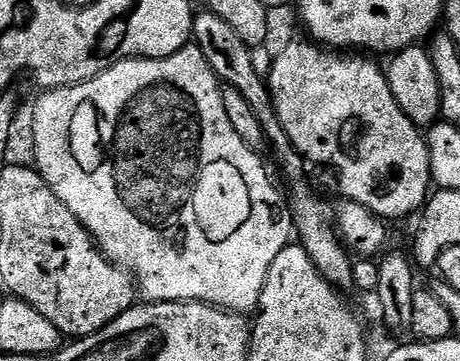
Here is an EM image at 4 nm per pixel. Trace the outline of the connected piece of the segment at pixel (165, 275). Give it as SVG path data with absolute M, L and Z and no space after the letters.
M187 44L182 47L180 52L176 52L172 56L164 56L163 58L124 58L122 61L114 63L102 74L97 74L92 80L78 82L74 86L60 86L57 90L47 90L41 96L43 98L34 106L34 154L38 157L36 169L44 181L52 188L52 192L56 192L59 200L70 209L72 216L76 216L76 220L80 220L80 224L84 224L86 231L98 243L98 249L115 266L133 275L141 297L143 294L143 299L146 302L206 302L210 306L218 306L222 310L229 310L232 314L253 315L258 309L258 301L268 276L268 268L272 268L272 260L276 260L276 256L280 256L280 252L284 247L291 245L292 235L295 233L294 215L291 214L287 199L285 197L282 199L281 192L274 187L274 182L270 179L270 174L266 171L265 164L258 159L261 158L259 151L250 150L248 144L244 144L244 140L240 140L239 134L236 133L236 128L232 128L231 122L228 121L228 112L224 112L224 100L222 99L220 81L217 75L214 74L213 68L209 66L208 60L198 50L198 47L194 44Z

